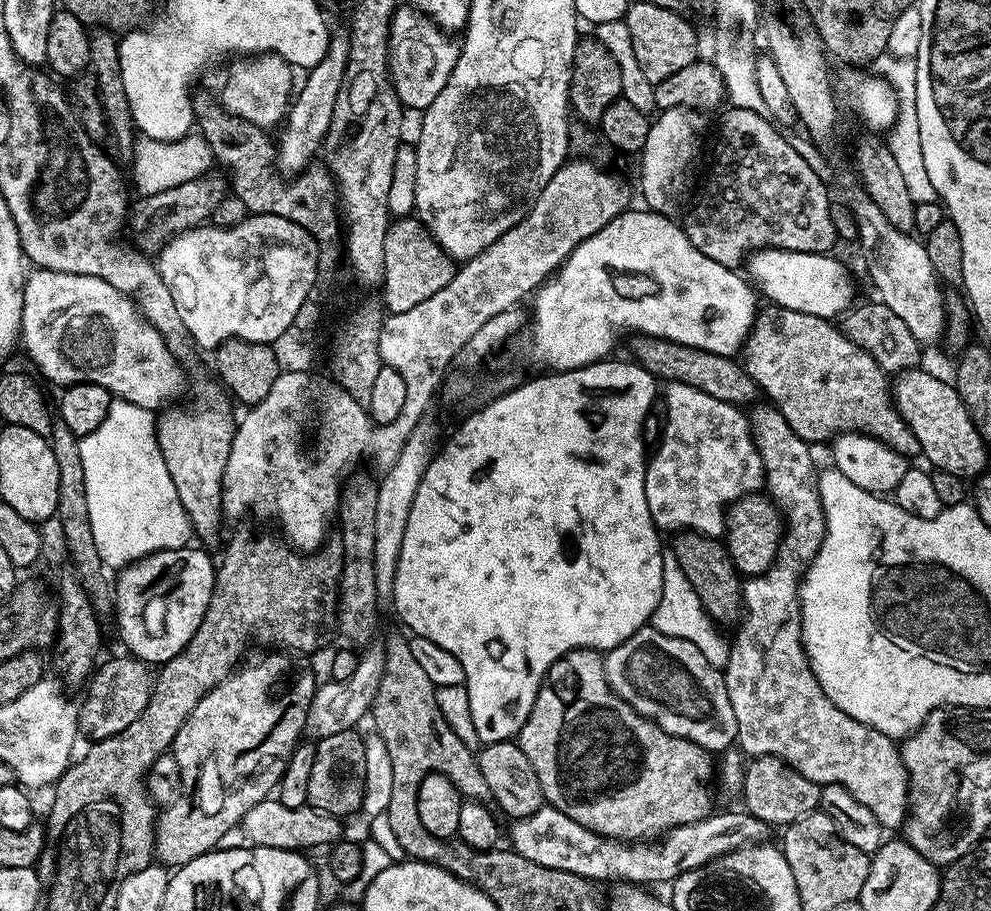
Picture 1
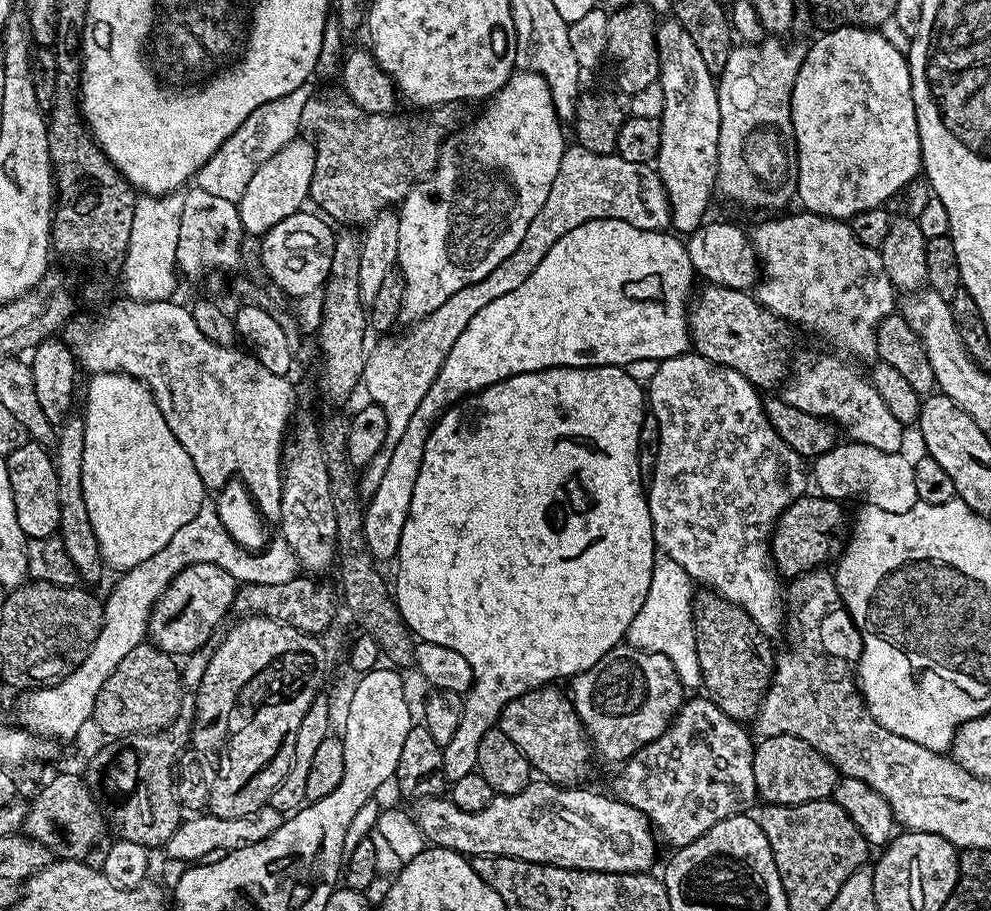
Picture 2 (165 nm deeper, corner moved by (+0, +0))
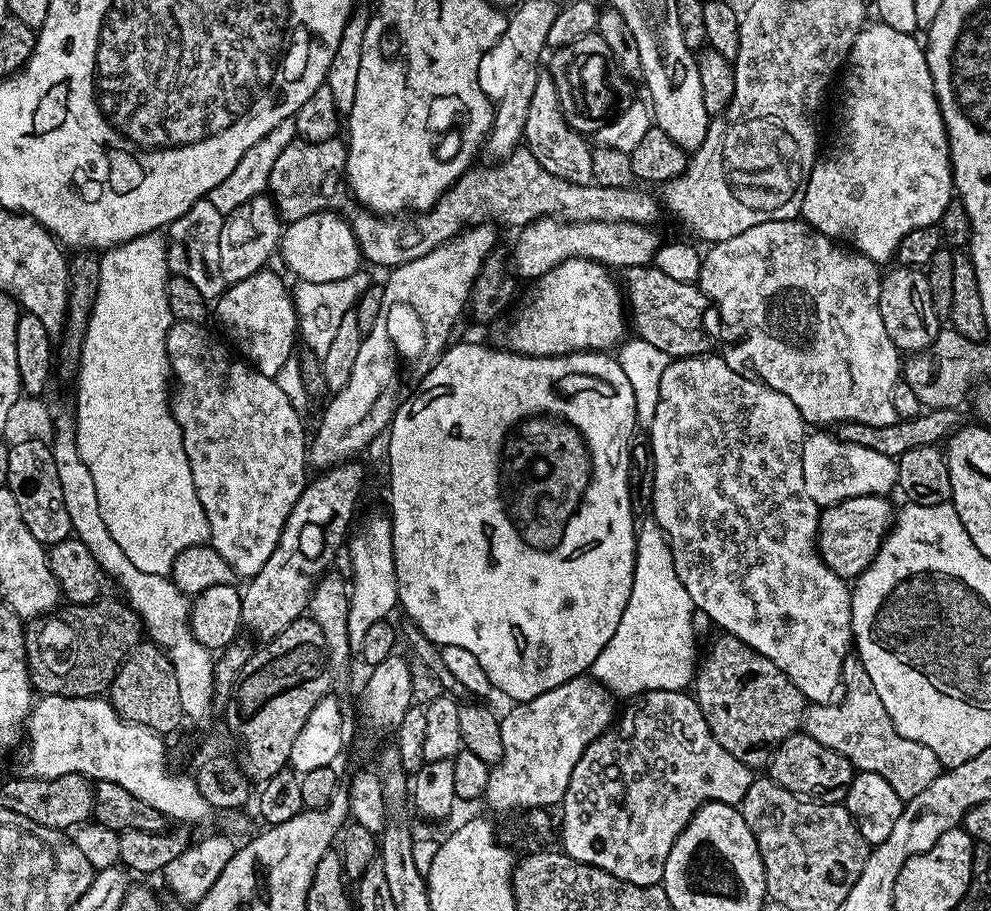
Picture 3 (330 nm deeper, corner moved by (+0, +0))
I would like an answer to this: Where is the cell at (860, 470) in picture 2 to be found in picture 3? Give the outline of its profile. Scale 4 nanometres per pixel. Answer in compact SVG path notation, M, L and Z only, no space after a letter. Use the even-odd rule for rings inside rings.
M824 430L807 437L802 450L802 478L806 478L806 494L814 498L814 502L821 506L837 504L846 498L858 498L859 496L888 496L891 488L897 487L896 460L886 454L878 454L878 450L866 450L866 446L851 444L845 440L837 440L835 435Z

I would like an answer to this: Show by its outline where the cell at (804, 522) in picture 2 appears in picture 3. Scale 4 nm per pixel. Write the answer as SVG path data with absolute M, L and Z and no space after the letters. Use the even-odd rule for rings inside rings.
M859 496L829 504L820 513L818 551L821 560L846 582L855 581L874 562L885 536L894 527L894 507L888 496Z

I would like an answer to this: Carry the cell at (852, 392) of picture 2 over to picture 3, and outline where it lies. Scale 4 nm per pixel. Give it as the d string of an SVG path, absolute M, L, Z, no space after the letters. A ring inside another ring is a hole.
M800 218L762 222L762 226L750 226L750 230L742 230L742 234L734 238L715 241L709 247L712 249L708 253L706 251L703 253L698 286L704 291L704 295L708 297L714 308L720 311L721 322L728 328L737 328L745 336L740 348L744 351L745 358L752 363L753 370L751 371L763 383L786 394L786 398L790 398L790 402L798 406L802 418L809 425L835 426L841 422L858 422L866 426L890 426L898 418L894 410L892 395L894 386L902 376L902 353L894 346L894 342L890 342L890 334L886 334L886 326L882 326L882 310L880 309L882 272L875 260L871 260L869 256L863 256L861 252L851 247L843 248L840 244L843 243L822 234L817 228L810 227Z

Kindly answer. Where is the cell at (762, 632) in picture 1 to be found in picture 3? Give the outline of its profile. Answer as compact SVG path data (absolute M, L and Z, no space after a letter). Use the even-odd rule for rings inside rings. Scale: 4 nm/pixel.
M855 654L844 659L839 700L840 704L812 704L805 711L802 728L810 738L822 742L822 746L830 746L830 750L838 750L838 754L850 761L853 769L882 774L882 778L894 786L894 794L905 802L922 794L922 790L940 776L942 765L934 750L922 746L922 742L902 738L902 734L896 732L890 714L886 714L886 706L882 706L882 698L878 698L878 690L874 690L870 682L870 674L866 674L864 664Z

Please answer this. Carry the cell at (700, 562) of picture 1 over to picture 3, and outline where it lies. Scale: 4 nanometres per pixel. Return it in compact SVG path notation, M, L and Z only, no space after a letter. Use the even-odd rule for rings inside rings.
M720 634L717 637L694 672L696 701L702 710L702 718L706 718L706 726L710 726L710 734L718 738L718 746L734 754L734 758L748 768L763 769L772 759L773 750L786 738L801 731L806 711L804 695L790 678L786 678L786 674L782 674L782 670L778 670L778 666L774 666L774 662L770 662L770 658L758 654L736 636Z

